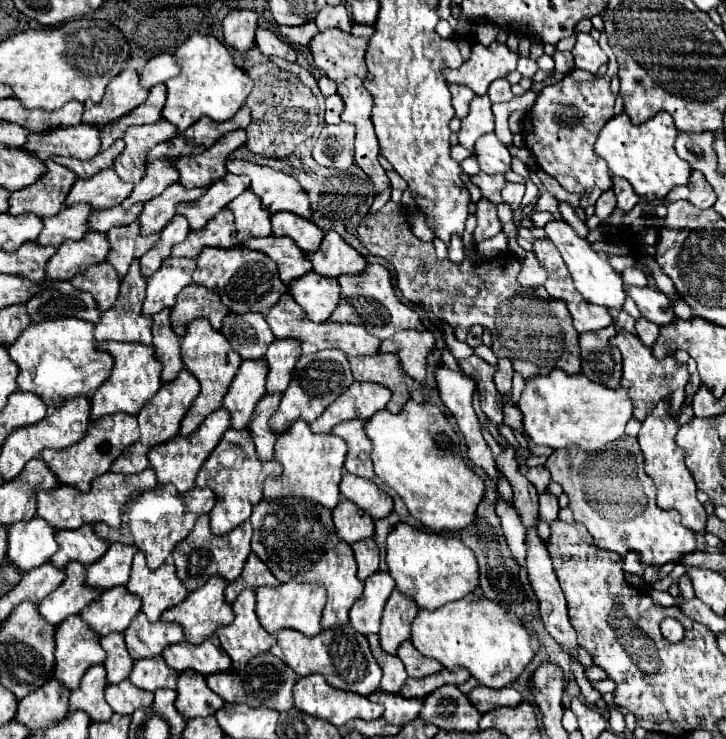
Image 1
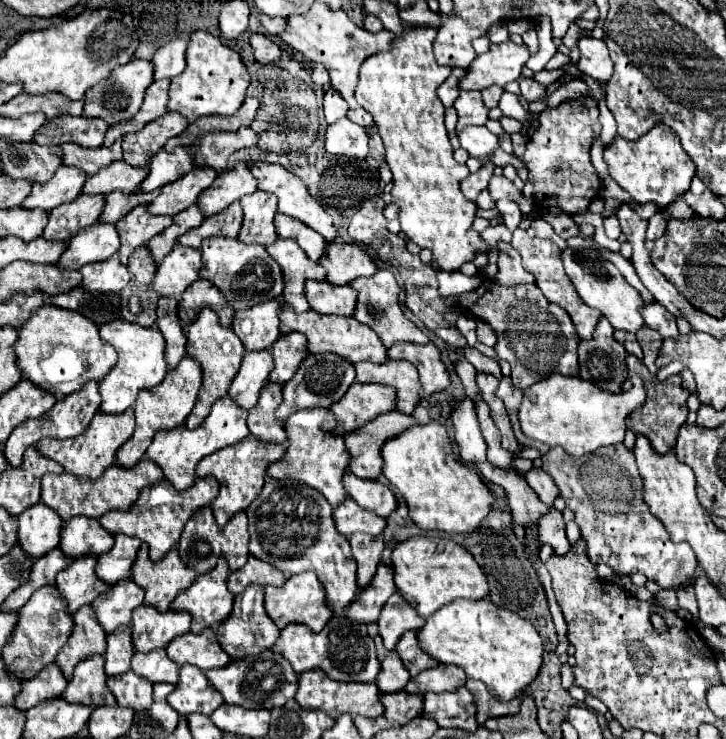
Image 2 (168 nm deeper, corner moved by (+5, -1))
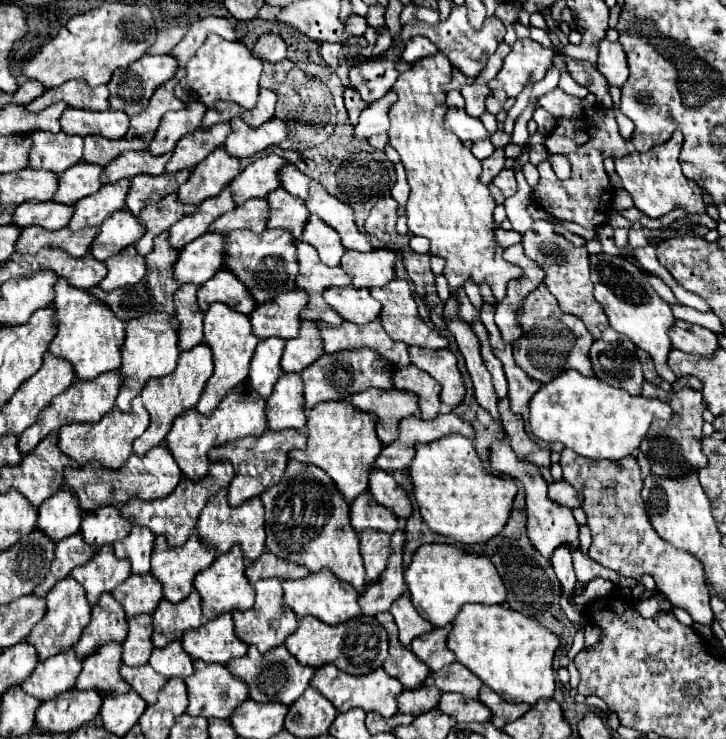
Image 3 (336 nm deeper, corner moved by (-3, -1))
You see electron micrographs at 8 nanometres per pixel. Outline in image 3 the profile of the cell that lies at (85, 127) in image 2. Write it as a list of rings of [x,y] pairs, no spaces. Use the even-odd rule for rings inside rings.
[[[65,109],[61,119],[61,131],[67,135],[99,135],[109,141],[123,139],[129,129],[129,119],[119,111],[91,111],[91,109]]]

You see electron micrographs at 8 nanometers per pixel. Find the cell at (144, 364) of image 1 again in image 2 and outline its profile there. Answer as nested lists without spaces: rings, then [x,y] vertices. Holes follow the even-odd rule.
[[[123,319],[101,325],[101,339],[111,343],[119,353],[117,365],[99,381],[99,393],[103,397],[101,413],[115,415],[115,413],[123,413],[127,407],[131,407],[141,389],[151,389],[165,379],[165,373],[167,373],[167,361],[163,355],[165,339],[159,329],[141,327],[139,323],[129,323]]]

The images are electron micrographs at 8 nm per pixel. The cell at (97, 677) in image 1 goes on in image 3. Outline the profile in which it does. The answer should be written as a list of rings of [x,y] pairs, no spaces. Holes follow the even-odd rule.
[[[103,645],[91,657],[83,659],[83,669],[77,677],[75,689],[87,691],[95,689],[103,695],[107,693],[127,693],[131,687],[119,677],[121,667],[121,645]]]

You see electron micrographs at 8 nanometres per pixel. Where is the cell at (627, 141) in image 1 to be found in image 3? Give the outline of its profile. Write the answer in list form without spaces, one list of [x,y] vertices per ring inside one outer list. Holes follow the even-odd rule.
[[[675,131],[669,141],[655,145],[647,153],[629,153],[625,157],[615,159],[615,171],[619,173],[625,191],[635,201],[635,207],[647,213],[649,217],[663,217],[675,207],[683,207],[687,213],[705,213],[705,205],[701,201],[701,189],[693,179],[687,179],[679,165],[679,151],[683,145],[683,135]]]

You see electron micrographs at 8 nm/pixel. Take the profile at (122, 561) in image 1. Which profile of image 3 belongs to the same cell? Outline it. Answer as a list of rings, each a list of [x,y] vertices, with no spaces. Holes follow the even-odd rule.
[[[133,527],[131,533],[125,537],[125,541],[119,541],[113,545],[115,557],[127,559],[131,563],[131,573],[143,575],[149,573],[149,555],[153,549],[155,535],[149,529]]]

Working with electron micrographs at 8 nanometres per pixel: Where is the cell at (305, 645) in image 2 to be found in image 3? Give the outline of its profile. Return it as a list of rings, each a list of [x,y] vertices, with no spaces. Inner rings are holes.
[[[309,615],[299,621],[297,631],[287,637],[285,647],[301,665],[317,669],[325,663],[331,663],[349,675],[367,675],[383,667],[387,659],[387,631],[377,623],[375,617],[359,615],[341,625],[325,625]]]

